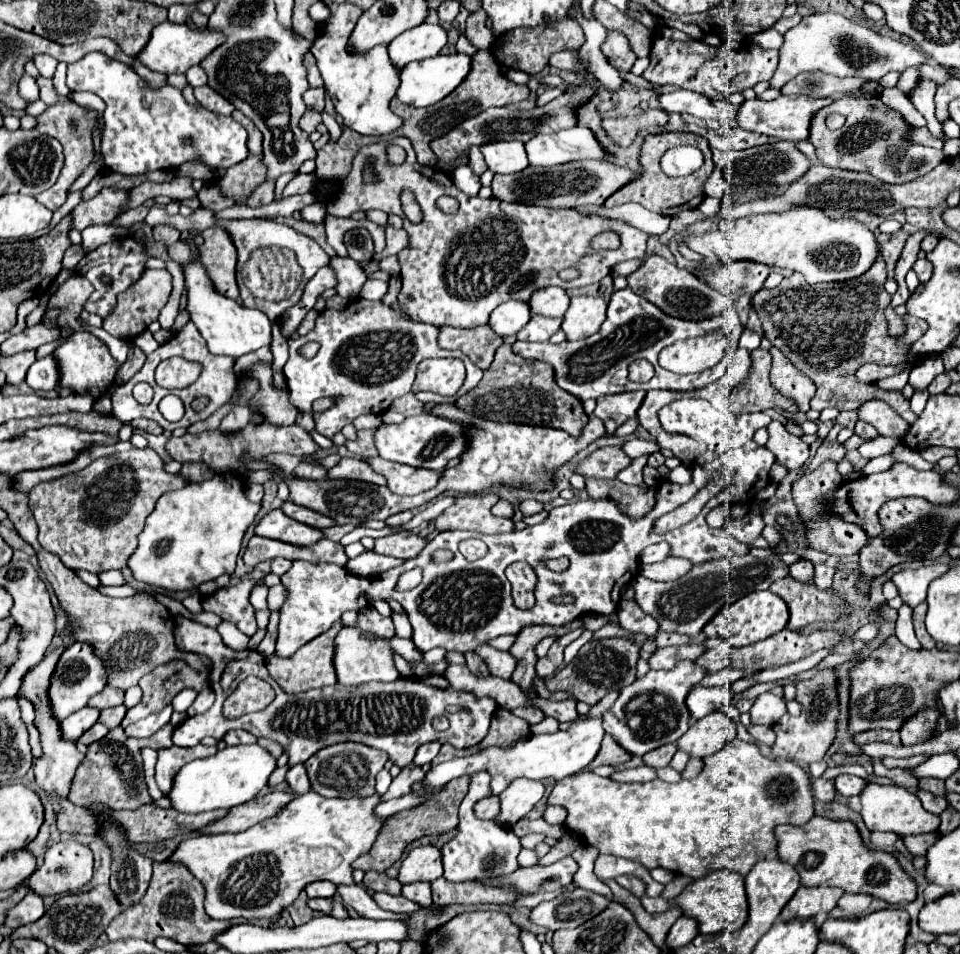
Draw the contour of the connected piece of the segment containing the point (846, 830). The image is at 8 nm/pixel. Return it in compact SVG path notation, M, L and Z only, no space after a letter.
M812 817L802 827L778 825L774 837L778 859L796 867L802 887L840 887L846 893L868 893L886 903L908 903L916 897L916 883L900 869L894 855L868 849L850 821Z

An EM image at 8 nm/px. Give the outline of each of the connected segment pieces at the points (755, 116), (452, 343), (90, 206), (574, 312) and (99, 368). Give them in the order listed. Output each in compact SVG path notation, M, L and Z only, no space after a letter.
M780 95L772 101L764 101L764 99L748 99L746 105L742 105L742 109L746 109L746 131L754 131L754 133L762 133L762 135L772 135L776 139L784 139L784 141L800 141L800 139L808 139L808 127L810 127L810 117L824 105L830 105L832 97L826 99L812 99L806 95Z
M488 325L476 329L442 327L438 343L444 349L460 349L464 355L474 359L480 369L488 369L496 349L502 345L502 337L498 337Z
M102 189L96 197L92 197L90 201L80 203L68 217L72 221L72 229L82 231L84 227L96 223L110 223L114 221L114 217L124 209L128 191L120 191L120 189Z
M572 297L562 323L566 339L576 341L594 335L606 319L606 305L600 297Z
M74 333L72 337L64 339L54 349L52 355L54 355L54 359L58 359L58 371L62 371L60 383L56 387L58 391L64 387L70 387L76 395L92 395L94 393L92 389L96 389L94 399L98 399L114 385L114 375L118 371L118 363L110 355L108 347L90 333Z

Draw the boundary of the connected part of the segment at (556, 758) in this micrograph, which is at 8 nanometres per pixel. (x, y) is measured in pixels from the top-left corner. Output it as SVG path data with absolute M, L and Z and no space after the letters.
M580 715L566 731L556 731L552 735L532 735L530 739L518 741L516 745L512 745L508 749L488 747L476 755L468 755L462 759L452 759L452 761L440 763L426 773L424 783L426 783L428 791L440 791L448 781L452 781L456 777L472 775L476 771L486 769L492 773L492 785L490 785L492 795L498 796L516 777L528 777L534 781L550 777L554 781L562 781L574 773L578 773L580 769L584 769L596 757L602 737L604 737L602 717Z

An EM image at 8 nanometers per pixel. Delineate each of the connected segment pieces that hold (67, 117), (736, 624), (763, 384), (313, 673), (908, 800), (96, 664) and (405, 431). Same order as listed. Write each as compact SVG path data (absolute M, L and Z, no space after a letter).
M66 99L66 101L56 101L54 105L50 105L42 115L36 117L36 131L40 131L42 135L50 135L50 137L56 137L62 147L66 149L66 161L64 161L64 167L60 171L60 177L58 181L54 183L54 187L50 187L48 191L36 195L36 199L46 205L48 209L58 209L64 201L66 201L66 189L74 183L74 179L78 175L82 175L82 171L92 163L94 159L94 143L92 143L92 129L98 121L100 113L96 109L86 109L82 105L78 105L74 99Z
M752 591L746 597L738 599L736 603L722 607L718 615L710 623L706 623L702 633L708 639L710 637L718 637L718 639L734 637L734 647L744 647L744 645L752 645L762 639L768 639L770 635L782 631L786 623L788 623L788 607L778 595L770 591Z
M762 348L751 352L752 369L750 377L744 385L732 391L730 411L732 413L756 413L766 409L786 409L788 413L796 413L796 405L786 401L786 397L770 383L772 357Z
M336 621L326 633L322 633L316 639L302 645L294 655L280 657L280 655L272 653L270 657L266 657L266 667L272 675L272 679L276 679L278 685L288 693L306 691L306 689L312 689L312 687L334 685L336 683L336 673L334 673L334 665L332 665L332 655L334 655L334 637L340 629L342 629L342 623Z
M866 783L860 795L862 803L862 819L870 831L892 831L896 835L918 835L936 831L940 825L940 817L928 813L920 799L898 785L880 785L880 783Z
M74 643L72 647L68 647L60 655L54 675L50 677L50 687L48 687L48 699L52 705L54 719L62 721L74 711L86 707L90 697L102 691L104 685L106 685L106 669L102 667L102 661L94 655L94 649L88 643Z
M434 415L406 417L400 425L382 423L374 431L374 441L376 441L378 455L382 459L398 461L398 463L406 463L406 465L422 467L422 469L434 469L434 471L442 471L450 459L460 457L462 451L466 449L462 423L440 419Z

